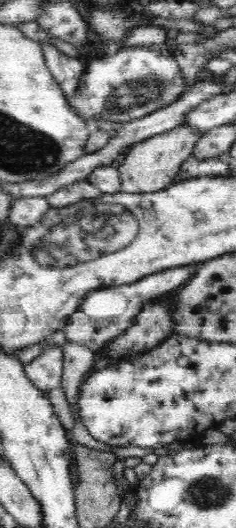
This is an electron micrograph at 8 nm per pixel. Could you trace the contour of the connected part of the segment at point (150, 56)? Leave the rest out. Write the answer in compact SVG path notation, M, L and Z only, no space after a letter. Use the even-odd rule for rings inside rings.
M157 43L150 46L133 46L121 48L111 56L105 55L93 59L85 68L85 73L80 78L78 90L67 98L66 102L80 119L90 125L98 117L102 121L114 121L114 124L125 124L135 118L145 117L155 110L172 104L184 92L186 79L182 77L182 69L178 65L175 55L170 53L166 43Z

